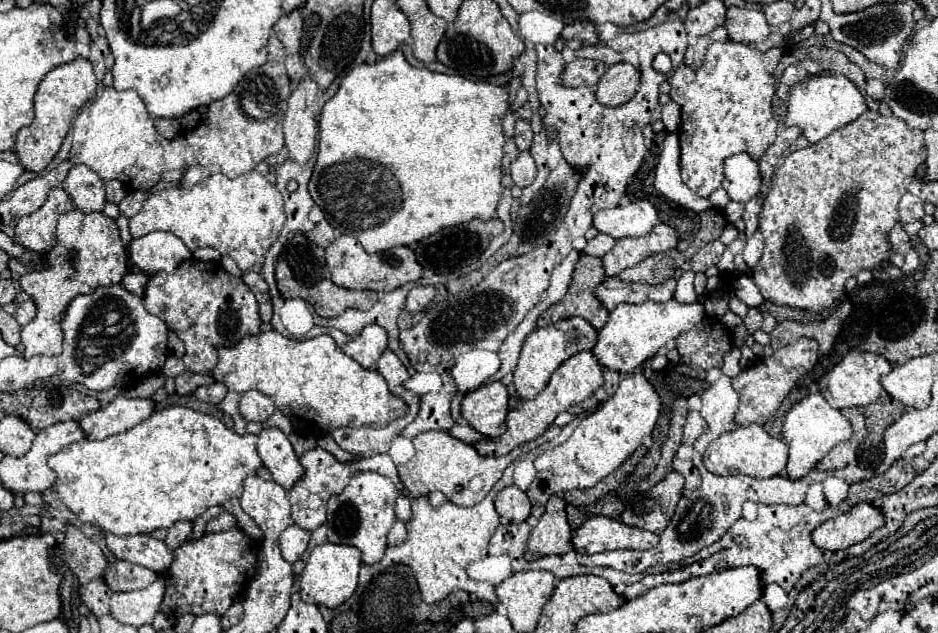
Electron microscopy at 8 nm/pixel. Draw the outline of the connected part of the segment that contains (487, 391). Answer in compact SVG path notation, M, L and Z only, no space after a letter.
M495 380L479 386L477 390L471 390L461 402L461 414L479 434L497 438L507 428L505 426L505 416L509 412L507 400L509 394L505 386L499 380Z

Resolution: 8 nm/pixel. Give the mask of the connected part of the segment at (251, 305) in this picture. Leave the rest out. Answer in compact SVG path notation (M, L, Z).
M185 260L173 272L157 272L145 288L147 312L161 316L165 324L185 342L183 362L189 372L209 374L217 366L217 348L233 346L247 334L259 334L261 318L255 294L247 284L229 274L219 262Z

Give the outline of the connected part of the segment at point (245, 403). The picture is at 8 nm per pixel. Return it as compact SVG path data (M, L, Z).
M257 390L243 392L239 408L245 420L255 420L255 422L265 422L275 412L275 404L271 402L271 398Z

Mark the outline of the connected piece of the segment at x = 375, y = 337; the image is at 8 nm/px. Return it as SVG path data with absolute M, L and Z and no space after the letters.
M369 324L361 330L359 336L351 338L341 350L353 360L357 360L361 366L371 368L379 360L383 350L387 350L387 332L377 324Z

